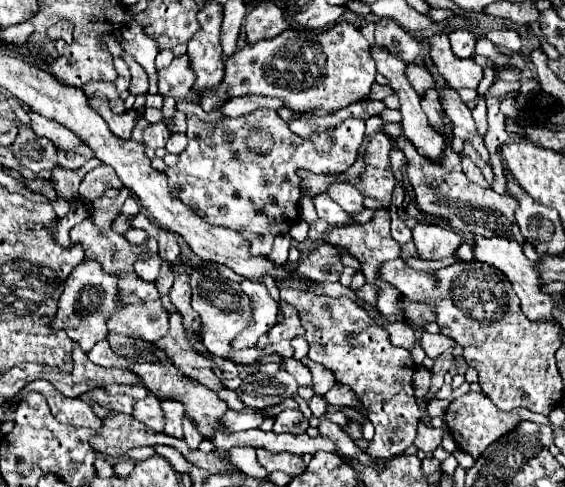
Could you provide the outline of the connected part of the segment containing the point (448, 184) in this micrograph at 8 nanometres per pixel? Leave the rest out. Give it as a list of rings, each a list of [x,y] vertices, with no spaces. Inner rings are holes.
[[[446,120],[440,128],[434,128],[434,130],[438,134],[442,134],[442,138],[444,138],[442,158],[438,162],[422,156],[406,136],[400,134],[394,138],[398,148],[406,156],[406,174],[414,188],[420,210],[432,218],[442,220],[448,228],[452,228],[456,232],[470,232],[470,234],[480,234],[480,236],[490,236],[490,238],[504,236],[504,238],[514,238],[520,244],[524,244],[524,236],[520,234],[516,218],[514,218],[516,202],[512,202],[512,196],[496,194],[492,188],[484,190],[484,188],[472,184],[462,172],[460,156],[456,152],[452,152],[452,144],[450,144],[452,124]]]

